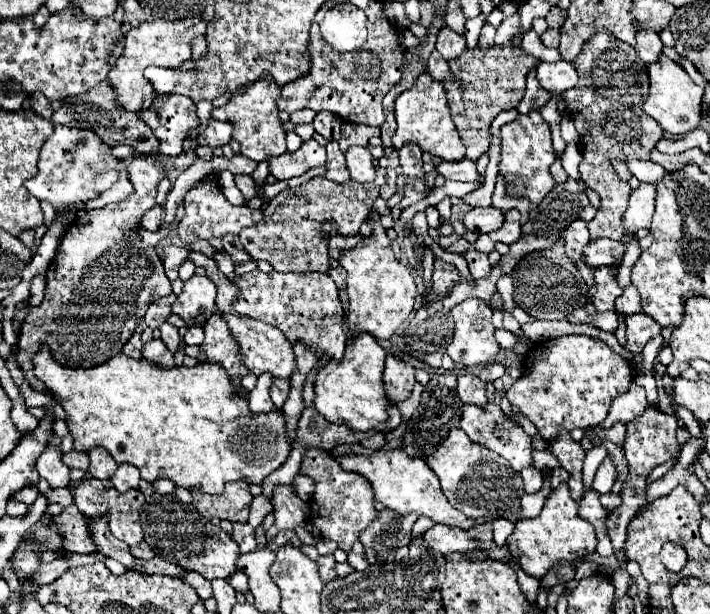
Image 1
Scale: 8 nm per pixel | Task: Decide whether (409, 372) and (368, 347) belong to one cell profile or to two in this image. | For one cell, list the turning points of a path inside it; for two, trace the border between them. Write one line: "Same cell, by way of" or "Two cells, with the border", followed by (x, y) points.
Two cells, with the border (388, 354), (384, 364), (383, 385), (385, 395), (387, 396), (387, 399), (390, 401), (391, 406)

